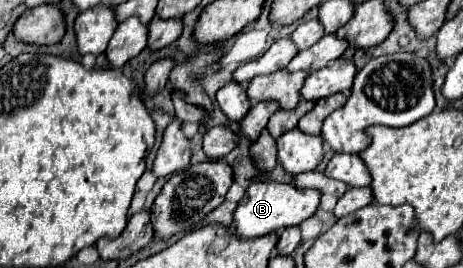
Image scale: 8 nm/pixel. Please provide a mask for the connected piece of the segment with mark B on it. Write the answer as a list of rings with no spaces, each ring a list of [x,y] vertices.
[[[252,181],[246,195],[242,197],[236,213],[236,235],[238,237],[262,237],[274,231],[282,231],[292,225],[300,225],[304,219],[312,217],[320,205],[318,189],[294,189],[294,183],[276,183],[276,181]]]

